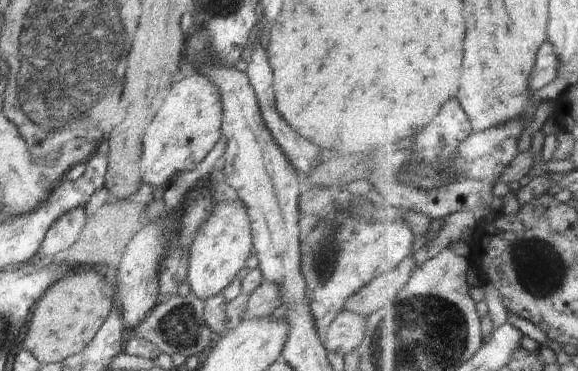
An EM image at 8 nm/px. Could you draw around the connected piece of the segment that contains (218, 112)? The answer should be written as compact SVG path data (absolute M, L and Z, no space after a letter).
M191 74L169 90L161 106L145 126L142 141L141 182L167 189L181 172L194 170L215 144L223 139L223 107L219 89L207 76Z

